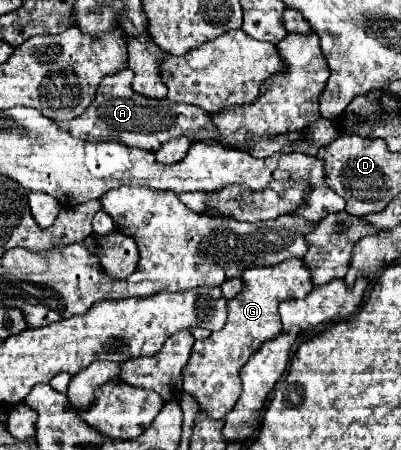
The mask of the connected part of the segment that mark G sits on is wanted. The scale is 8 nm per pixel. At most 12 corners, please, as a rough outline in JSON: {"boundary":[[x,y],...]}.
{"boundary":[[303,259],[243,273],[221,331],[193,345],[183,391],[223,419],[239,371],[313,285]]}

